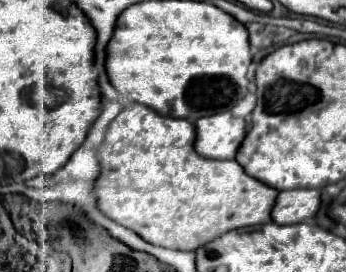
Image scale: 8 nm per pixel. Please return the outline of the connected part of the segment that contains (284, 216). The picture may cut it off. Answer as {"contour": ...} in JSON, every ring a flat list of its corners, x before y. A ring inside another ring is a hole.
{"contour":[[297,188,279,192,271,210,271,220,277,224,297,224,305,218,315,216,319,208,319,190,315,188]]}

